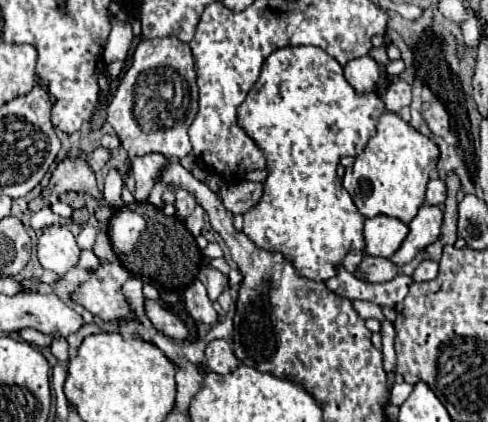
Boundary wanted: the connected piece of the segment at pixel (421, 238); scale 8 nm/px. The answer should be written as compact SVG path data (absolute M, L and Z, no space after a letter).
M424 204L418 210L416 218L410 222L410 226L408 226L410 234L404 240L404 244L400 246L400 250L392 256L392 262L400 262L400 266L402 266L406 262L410 262L426 246L436 242L436 238L440 236L442 220L444 220L444 206Z

